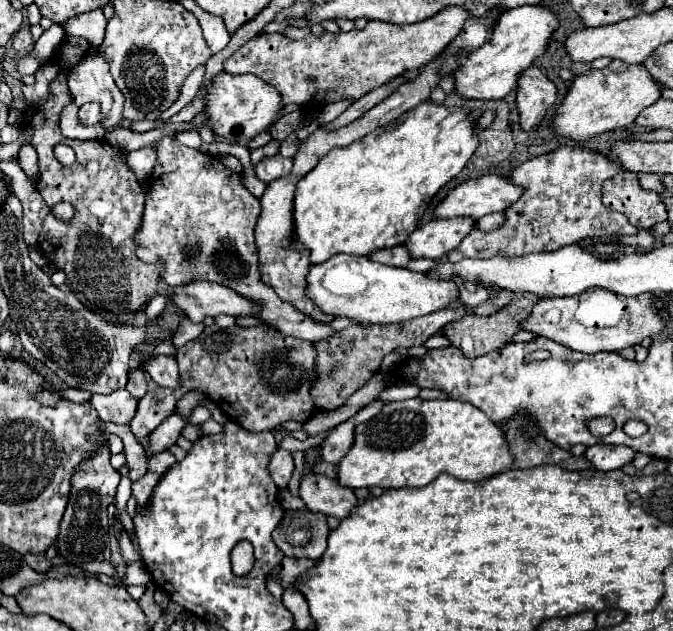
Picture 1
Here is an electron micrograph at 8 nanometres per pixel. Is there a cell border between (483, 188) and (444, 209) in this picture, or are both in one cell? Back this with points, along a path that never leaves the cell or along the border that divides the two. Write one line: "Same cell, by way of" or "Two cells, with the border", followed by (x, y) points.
Same cell, by way of (458, 206)

